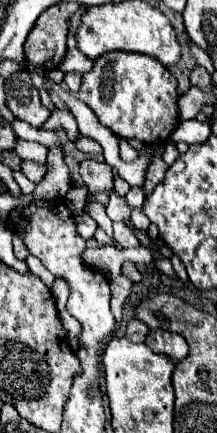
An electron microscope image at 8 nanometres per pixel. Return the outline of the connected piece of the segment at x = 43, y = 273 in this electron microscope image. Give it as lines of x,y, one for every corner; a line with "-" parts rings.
28,255
26,257
26,263
28,263
28,269
34,273
34,275
38,275
40,279
44,279
44,283
48,285
48,287
52,287
52,281
54,281
54,275
42,265
42,261
38,259
38,257
34,257
34,255

